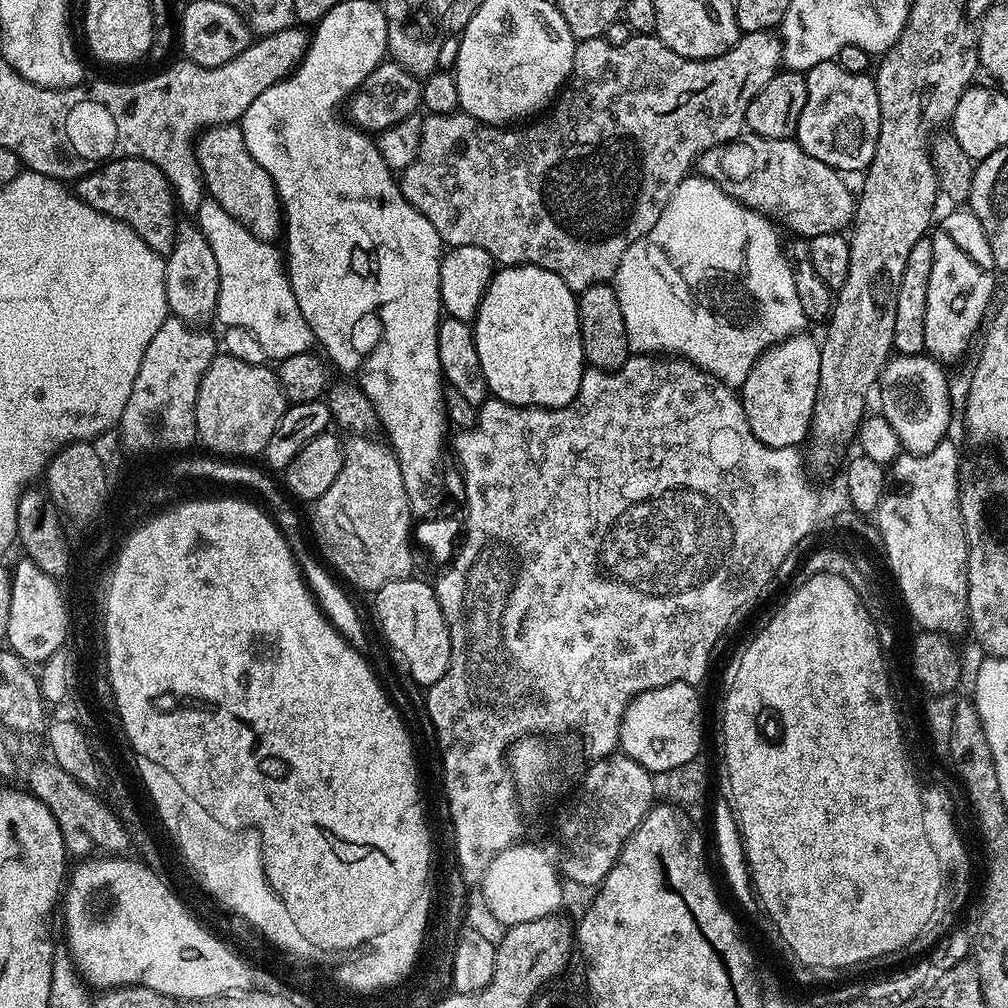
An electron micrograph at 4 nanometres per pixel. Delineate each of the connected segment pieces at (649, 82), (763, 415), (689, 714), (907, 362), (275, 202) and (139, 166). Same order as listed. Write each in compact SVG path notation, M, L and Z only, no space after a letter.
M775 31L743 33L740 41L730 50L726 50L726 54L709 60L682 58L682 54L674 54L674 50L664 45L660 37L655 34L650 36L633 34L630 42L625 42L623 46L610 46L610 42L603 38L581 40L576 45L572 74L566 85L566 91L555 101L551 109L552 117L549 120L544 120L541 124L529 123L524 126L529 128L524 128L484 124L478 118L467 116L459 110L441 116L425 115L422 142L416 161L399 173L400 189L410 202L410 206L414 206L432 222L434 230L438 230L440 239L445 245L454 248L478 246L481 250L486 250L486 254L490 254L493 261L500 266L533 264L542 270L550 270L558 274L558 278L562 278L562 282L566 282L566 286L571 288L573 293L579 294L590 286L603 284L615 277L618 266L622 262L622 254L626 254L626 250L630 250L630 246L634 246L638 238L642 238L656 225L666 202L670 202L674 190L678 190L681 182L693 171L701 154L714 146L722 146L732 140L741 139L746 128L744 123L746 110L750 102L754 102L754 94L758 94L758 90L762 90L762 86L766 86L766 82L770 82L770 78L776 76L783 63L784 46Z
M808 334L787 336L772 347L766 349L754 362L746 382L738 390L742 406L746 410L746 418L750 422L750 430L754 430L754 438L771 448L794 448L809 439L812 431L812 415L818 398L818 378L820 377L820 344L812 341Z
M670 682L670 686L658 686L635 696L620 723L619 751L650 773L672 770L699 757L704 728L700 725L700 696L696 692L697 685Z
M927 354L918 356L893 355L888 361L888 365L882 370L878 385L878 396L880 392L879 411L894 426L894 434L898 434L900 447L904 452L914 454L926 454L934 450L934 446L941 444L949 435L948 427L952 424L952 392L948 389L948 376L944 372L939 360L932 359Z
M239 123L216 124L213 128L205 128L197 136L194 147L207 195L216 200L218 206L230 214L230 218L246 226L250 234L260 240L275 241L282 232L280 196L276 193L270 174L266 174L250 150L246 150L246 138Z
M139 158L109 160L75 181L74 192L83 204L89 204L94 210L130 226L156 252L171 252L176 243L178 218L175 218L174 210L177 212L178 206L172 185L158 166Z

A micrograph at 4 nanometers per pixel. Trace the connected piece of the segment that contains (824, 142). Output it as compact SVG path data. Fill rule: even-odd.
M827 60L808 71L806 106L802 106L802 118L798 118L798 130L794 139L802 146L802 150L806 150L806 154L810 154L810 158L818 158L818 162L826 162L826 166L835 168L841 174L863 173L874 158L879 133L880 103L876 82L871 75L850 74L850 70L846 70L836 60Z

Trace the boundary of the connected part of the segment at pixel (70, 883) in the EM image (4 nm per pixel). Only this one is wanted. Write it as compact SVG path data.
M92 854L87 858L81 859L80 865L76 869L69 871L66 876L66 883L62 888L62 912L64 908L64 936L66 947L69 954L72 956L73 962L76 964L76 970L81 977L93 989L107 990L109 988L123 988L126 984L137 984L138 986L146 986L150 990L154 990L163 996L171 996L177 1002L184 1002L184 1000L197 1000L203 1002L205 1000L212 1000L215 996L226 996L234 992L239 992L241 989L247 989L250 981L245 975L245 968L240 961L233 959L232 955L225 952L220 944L215 940L209 939L205 936L192 920L185 916L181 911L177 902L165 892L164 885L157 883L156 877L152 876L150 872L145 872L146 864L139 859L127 860L128 856L124 854Z

